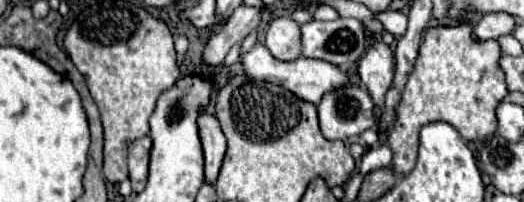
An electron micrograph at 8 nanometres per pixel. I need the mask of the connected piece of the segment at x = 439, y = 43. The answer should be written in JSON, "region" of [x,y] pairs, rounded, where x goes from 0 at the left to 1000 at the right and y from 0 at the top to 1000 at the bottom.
{"region":[[[895,114],[815,144],[800,233],[800,282],[765,450],[754,609],[739,649],[739,718],[750,748],[746,837],[758,876],[777,866],[792,827],[800,639],[815,609],[849,599],[865,619],[891,698],[929,698],[941,678],[948,649],[945,530],[968,470],[952,282],[952,213],[941,193],[929,213],[906,213],[906,193],[899,193]]]}

